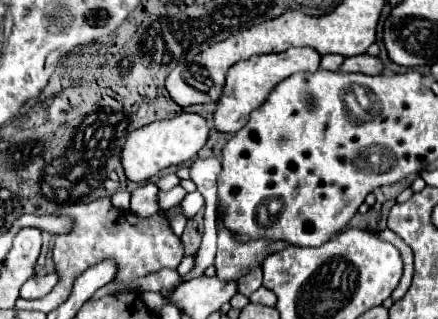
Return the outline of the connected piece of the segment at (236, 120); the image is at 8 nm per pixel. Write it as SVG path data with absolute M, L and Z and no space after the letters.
M289 48L281 54L261 54L261 56L253 56L243 62L233 64L229 68L229 72L225 74L223 94L213 112L215 130L219 130L219 132L241 130L247 124L249 114L265 102L265 96L269 96L269 92L275 88L275 84L293 76L295 72L315 72L319 68L319 60L321 60L321 56L313 48Z

